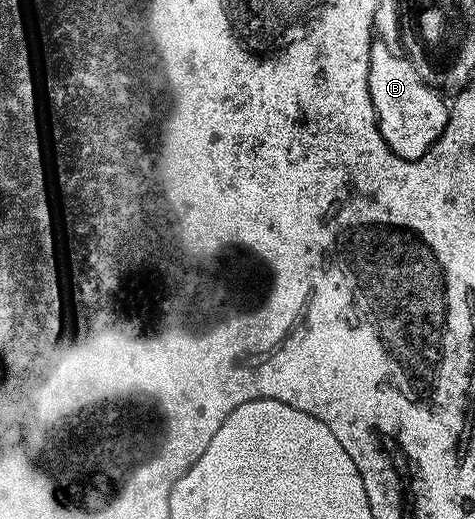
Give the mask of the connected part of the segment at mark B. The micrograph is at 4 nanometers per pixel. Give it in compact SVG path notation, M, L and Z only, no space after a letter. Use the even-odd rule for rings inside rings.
M381 39L374 40L372 51L369 54L369 92L371 93L373 110L377 115L377 124L380 127L381 136L387 141L388 147L397 156L405 160L417 160L429 151L429 148L437 142L442 131L448 126L449 107L446 106L442 94L425 83L413 63L408 58L400 57L393 53L388 45Z

